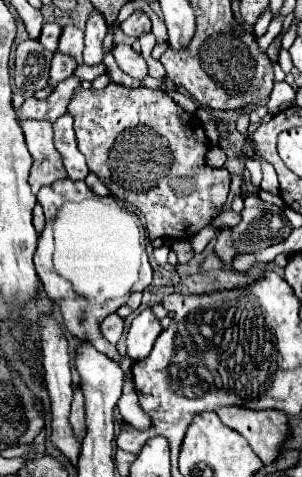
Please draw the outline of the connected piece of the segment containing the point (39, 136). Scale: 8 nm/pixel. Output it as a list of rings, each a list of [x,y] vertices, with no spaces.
[[[24,120],[20,122],[28,150],[32,154],[32,170],[30,170],[30,188],[34,194],[42,186],[48,186],[60,178],[66,178],[64,164],[60,152],[56,152],[52,142],[52,124],[48,122],[36,122],[36,120]]]

